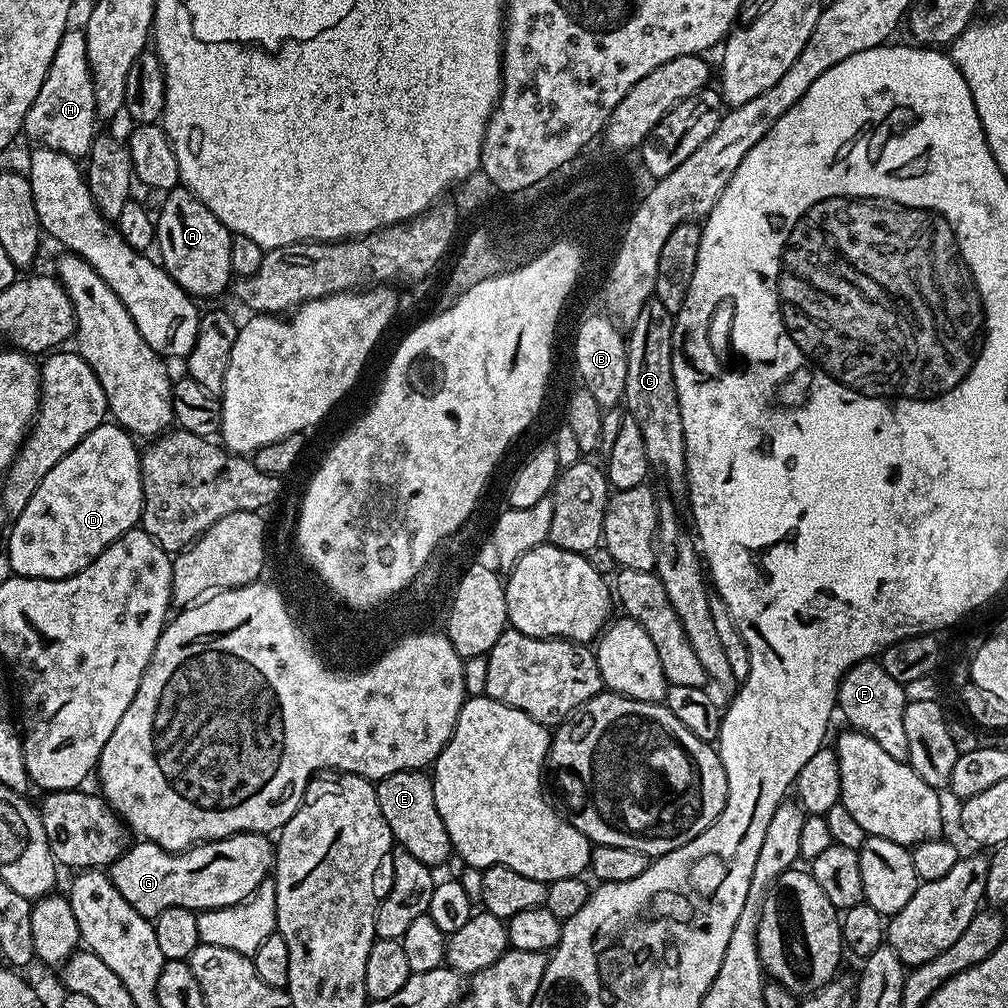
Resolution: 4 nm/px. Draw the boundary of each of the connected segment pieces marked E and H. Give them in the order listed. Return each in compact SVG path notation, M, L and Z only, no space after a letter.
M424 770L395 772L375 781L375 786L378 806L382 810L382 818L386 818L386 826L390 826L393 841L410 854L414 854L418 862L429 866L446 863L448 855L451 857L454 849L450 834L446 834L442 814L438 814L438 806L434 802L431 775Z
M69 27L54 51L45 81L25 116L23 131L36 139L37 145L58 150L73 158L87 157L98 135L98 117L94 106L94 86L86 58L86 38L79 27Z

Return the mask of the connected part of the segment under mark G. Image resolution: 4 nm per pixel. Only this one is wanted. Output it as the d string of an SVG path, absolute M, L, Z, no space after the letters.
M239 832L221 840L207 840L184 852L167 852L154 842L140 840L108 865L106 871L118 894L138 914L155 918L162 910L171 908L207 910L240 904L269 879L273 868L273 841L262 832Z

